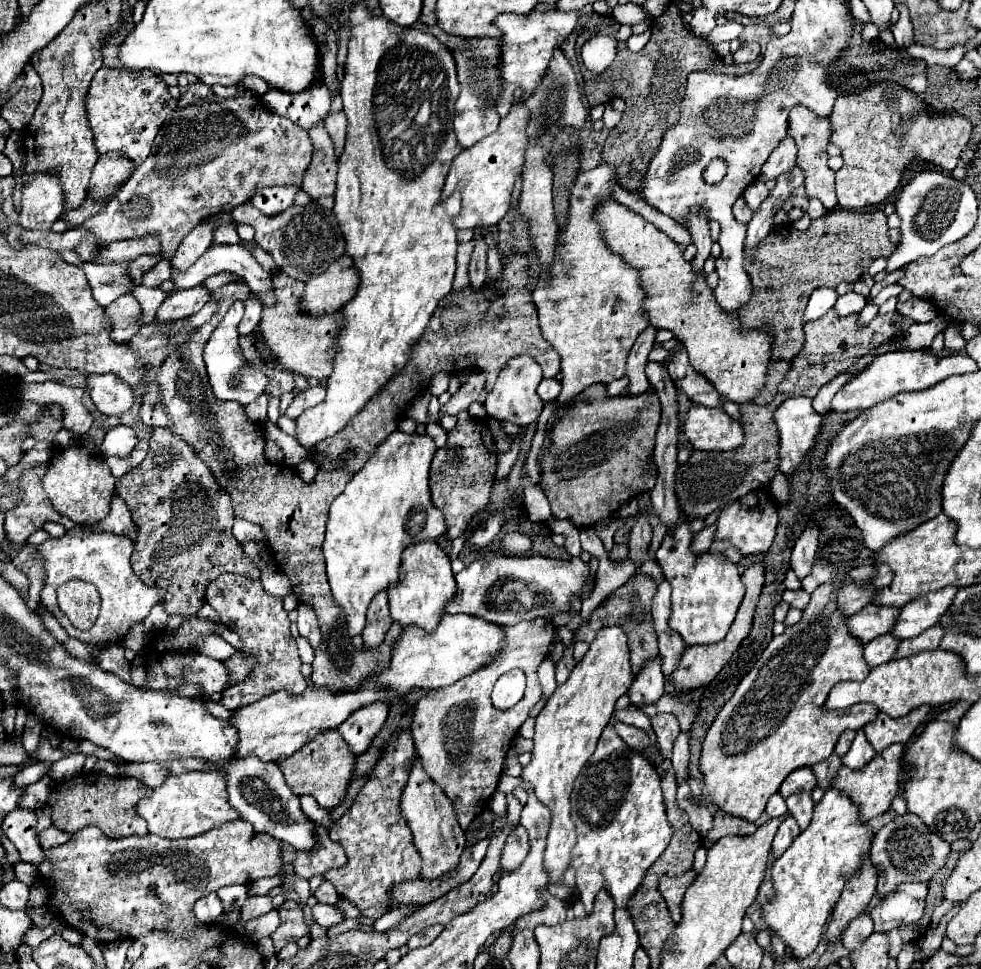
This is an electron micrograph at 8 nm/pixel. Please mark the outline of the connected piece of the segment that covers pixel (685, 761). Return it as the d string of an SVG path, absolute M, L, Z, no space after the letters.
M681 731L675 739L673 753L671 753L671 763L675 769L675 775L679 781L687 779L687 765L689 765L689 747L687 747L687 733Z

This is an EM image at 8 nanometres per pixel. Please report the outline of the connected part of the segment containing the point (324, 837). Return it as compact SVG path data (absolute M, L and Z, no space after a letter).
M311 821L317 849L313 851L295 851L293 859L293 869L297 875L309 879L313 875L323 875L327 869L339 867L345 863L345 851L341 849L339 843L329 839L329 833L321 823Z

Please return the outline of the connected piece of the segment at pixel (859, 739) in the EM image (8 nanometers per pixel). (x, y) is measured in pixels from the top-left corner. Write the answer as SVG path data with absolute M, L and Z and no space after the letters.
M857 731L857 737L855 737L851 749L841 757L841 761L845 767L857 771L857 769L863 769L873 757L875 757L875 751L873 751L871 743L863 735L863 731Z

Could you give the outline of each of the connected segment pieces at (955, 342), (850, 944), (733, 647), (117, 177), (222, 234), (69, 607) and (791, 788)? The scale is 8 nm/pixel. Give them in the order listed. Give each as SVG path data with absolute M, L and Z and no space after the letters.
M949 327L949 329L945 329L943 335L945 335L945 347L947 347L947 349L951 349L951 351L961 351L961 349L965 347L965 339L961 337L959 329Z
M863 911L861 915L857 915L847 923L847 927L841 933L841 941L849 951L853 951L853 947L859 947L871 933L873 933L873 921L869 913Z
M761 563L757 565L751 565L745 569L743 573L743 585L745 585L745 597L741 601L741 607L737 611L737 617L733 621L733 625L729 627L729 633L725 635L725 639L721 643L713 643L709 647L687 647L685 653L681 655L677 667L673 669L673 673L669 675L669 681L673 683L673 687L677 691L691 691L695 687L701 687L701 685L707 685L709 681L713 681L713 677L721 671L721 667L729 661L729 657L733 655L733 651L737 651L737 647L741 645L741 641L749 635L749 629L751 629L751 621L753 621L753 613L755 613L755 605L757 605L757 599L759 599L759 593L761 593L761 587L763 587L763 567Z
M105 153L99 157L91 181L89 181L89 195L95 199L105 199L113 193L119 183L125 183L135 169L133 161L121 153Z
M231 223L231 225L221 225L215 229L215 237L213 237L213 243L229 243L229 245L240 244L242 242L237 235L237 225Z
M69 581L59 587L59 607L77 629L89 629L99 615L99 595L91 583Z
M801 767L793 773L789 773L789 777L785 779L785 783L781 783L779 793L787 799L795 793L811 793L817 787L817 779L811 767Z

